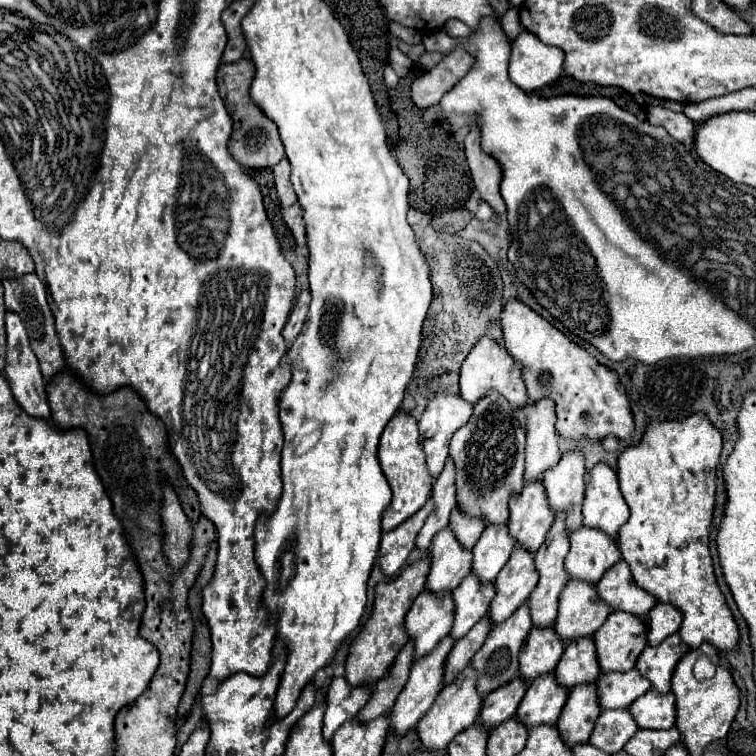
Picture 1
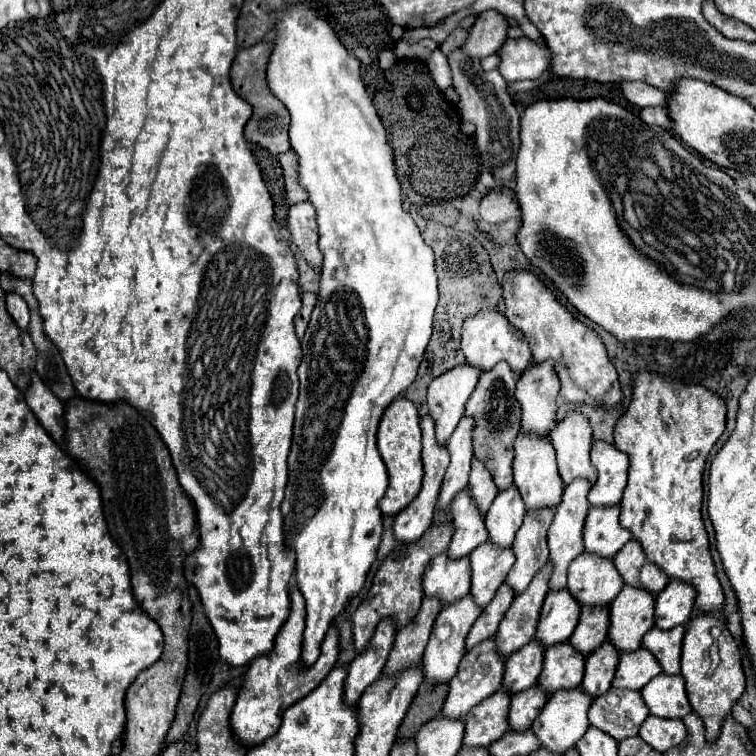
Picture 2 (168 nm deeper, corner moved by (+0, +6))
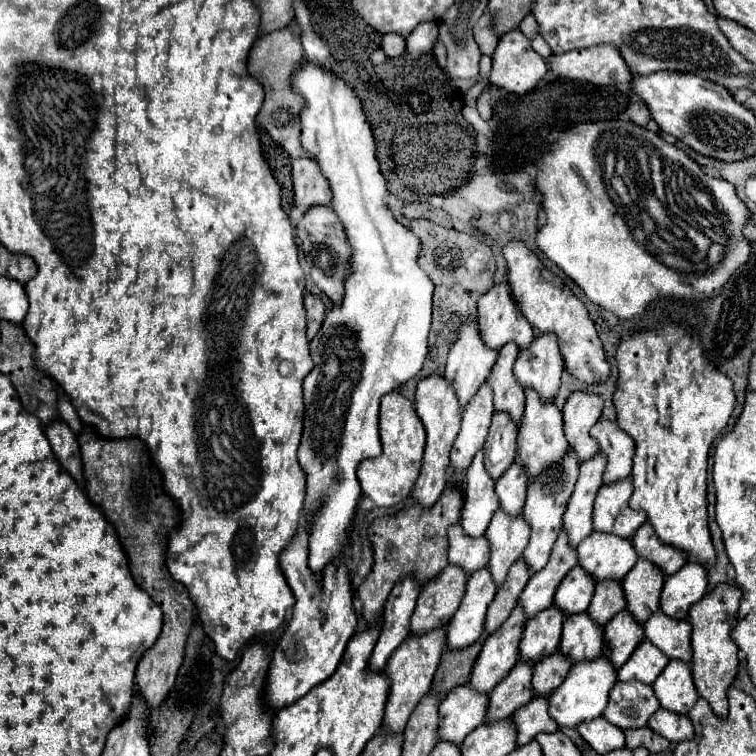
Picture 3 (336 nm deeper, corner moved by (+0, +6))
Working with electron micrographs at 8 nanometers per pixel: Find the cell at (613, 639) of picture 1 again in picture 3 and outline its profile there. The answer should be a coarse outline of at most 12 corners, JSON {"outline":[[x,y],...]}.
{"outline":[[647,560],[623,578],[625,610],[643,624],[665,578]]}

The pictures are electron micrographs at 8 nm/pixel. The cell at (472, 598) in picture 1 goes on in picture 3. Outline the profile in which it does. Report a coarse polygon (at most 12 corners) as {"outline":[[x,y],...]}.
{"outline":[[495,512],[489,540],[489,572],[501,586],[529,540],[521,516]]}

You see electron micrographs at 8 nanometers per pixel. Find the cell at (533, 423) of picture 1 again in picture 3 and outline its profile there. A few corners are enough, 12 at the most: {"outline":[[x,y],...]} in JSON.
{"outline":[[555,334],[521,350],[513,372],[553,402],[563,372]]}

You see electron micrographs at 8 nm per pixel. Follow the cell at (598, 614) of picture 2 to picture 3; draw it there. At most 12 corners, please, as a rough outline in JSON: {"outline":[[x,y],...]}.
{"outline":[[599,582],[587,608],[595,624],[605,626],[625,610],[619,582]]}

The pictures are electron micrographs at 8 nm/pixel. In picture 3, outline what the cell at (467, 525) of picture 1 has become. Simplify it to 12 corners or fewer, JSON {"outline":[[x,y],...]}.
{"outline":[[495,412],[483,446],[493,480],[513,464],[517,428]]}

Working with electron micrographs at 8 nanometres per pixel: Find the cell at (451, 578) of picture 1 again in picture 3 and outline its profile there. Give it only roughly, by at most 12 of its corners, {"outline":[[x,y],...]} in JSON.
{"outline":[[477,452],[465,474],[461,528],[485,534],[499,500]]}

